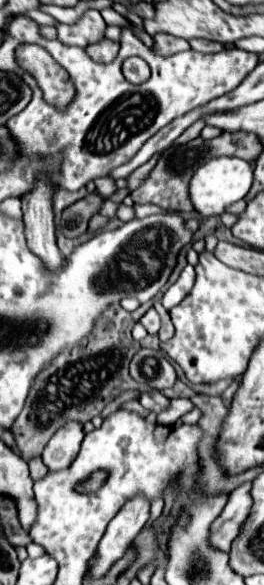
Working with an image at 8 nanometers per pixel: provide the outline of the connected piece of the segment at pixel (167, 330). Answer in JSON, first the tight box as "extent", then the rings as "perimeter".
{"extent":[154,303,174,341],"perimeter":[[[154,303],[154,309],[160,313],[160,317],[162,317],[162,327],[160,327],[160,331],[158,331],[158,337],[160,337],[160,341],[168,341],[168,337],[172,337],[174,335],[174,327],[172,327],[172,321],[170,321],[170,315],[168,315],[168,311],[162,307],[162,303]]]}

